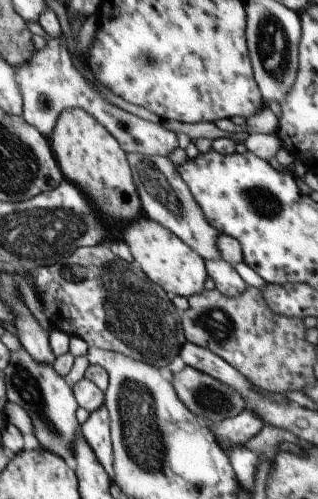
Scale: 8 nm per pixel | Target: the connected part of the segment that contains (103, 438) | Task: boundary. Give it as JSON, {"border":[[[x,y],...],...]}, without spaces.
{"border":[[[105,404],[92,411],[89,418],[80,425],[81,433],[93,448],[97,459],[112,477],[112,439],[110,436],[110,413]]]}

